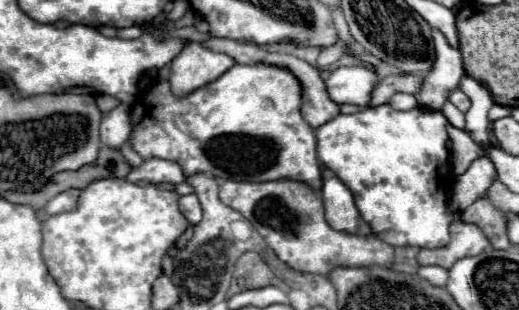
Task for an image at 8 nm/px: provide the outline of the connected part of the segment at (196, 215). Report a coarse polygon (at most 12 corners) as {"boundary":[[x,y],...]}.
{"boundary":[[193,193],[179,197],[179,211],[191,225],[201,221]]}

